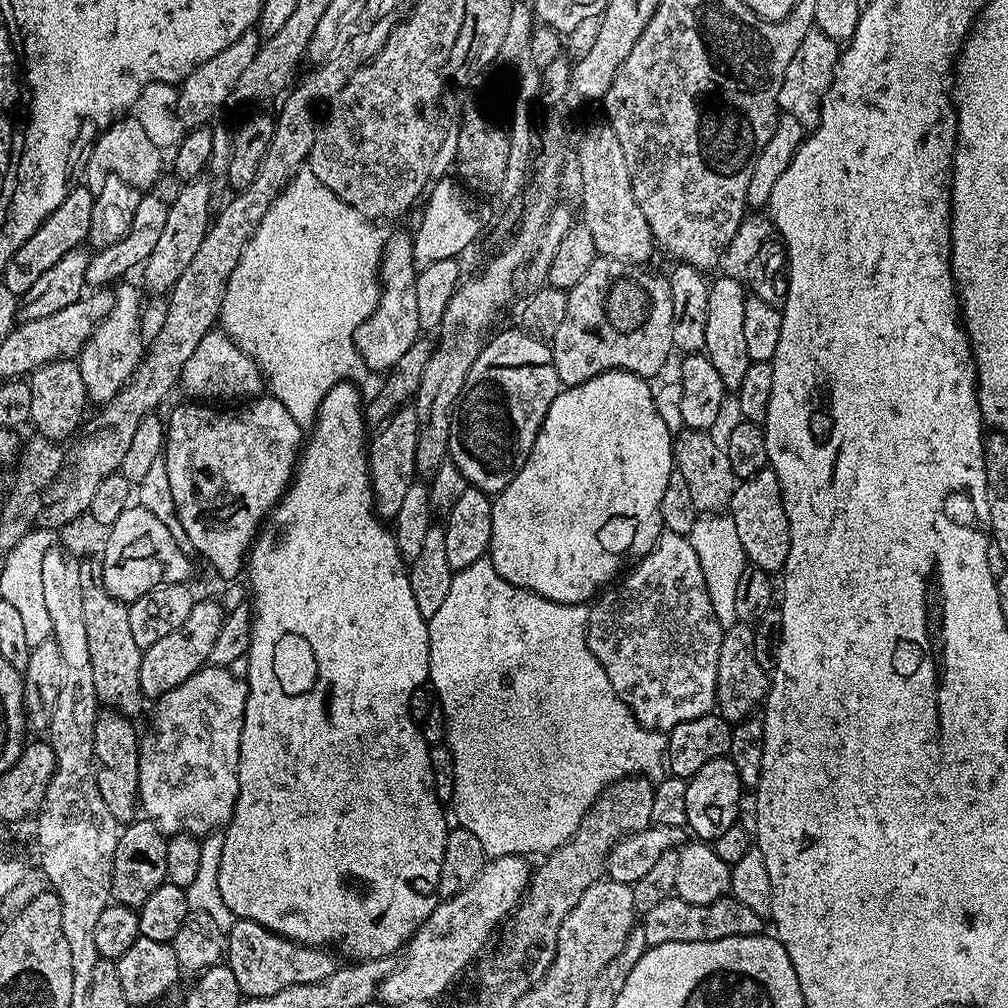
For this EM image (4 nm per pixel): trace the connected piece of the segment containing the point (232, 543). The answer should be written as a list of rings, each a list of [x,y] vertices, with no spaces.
[[[260,394],[249,399],[245,408],[240,408],[237,412],[219,412],[219,407],[209,406],[204,402],[188,402],[192,404],[180,404],[169,416],[166,416],[166,435],[164,438],[163,457],[166,462],[166,475],[170,477],[170,494],[174,494],[176,503],[176,513],[182,522],[182,530],[186,530],[186,538],[190,538],[192,552],[195,555],[204,556],[204,560],[220,576],[232,580],[236,575],[241,575],[246,564],[248,549],[252,547],[253,539],[264,522],[265,516],[272,511],[272,507],[284,496],[284,490],[288,487],[288,481],[292,479],[296,462],[302,451],[302,429],[298,422],[294,422],[294,414],[282,406],[276,397],[271,394]]]

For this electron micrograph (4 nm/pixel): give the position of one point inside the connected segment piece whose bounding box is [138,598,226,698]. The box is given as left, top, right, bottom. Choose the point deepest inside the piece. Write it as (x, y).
(163, 667)

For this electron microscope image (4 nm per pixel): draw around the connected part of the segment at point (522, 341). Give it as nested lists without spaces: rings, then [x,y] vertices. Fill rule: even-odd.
[[[516,326],[498,332],[485,343],[468,371],[464,391],[460,393],[452,413],[448,439],[448,454],[452,463],[462,470],[471,487],[481,488],[489,494],[503,490],[516,477],[518,470],[522,470],[554,398],[562,391],[560,379],[552,365],[552,349],[545,341]]]

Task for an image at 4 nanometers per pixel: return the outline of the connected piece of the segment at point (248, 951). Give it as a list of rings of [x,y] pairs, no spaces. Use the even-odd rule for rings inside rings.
[[[237,919],[226,932],[226,963],[234,970],[234,978],[245,997],[278,994],[278,990],[286,990],[286,986],[322,982],[322,978],[334,974],[338,966],[336,959],[337,953],[327,947],[287,940],[253,920]]]

